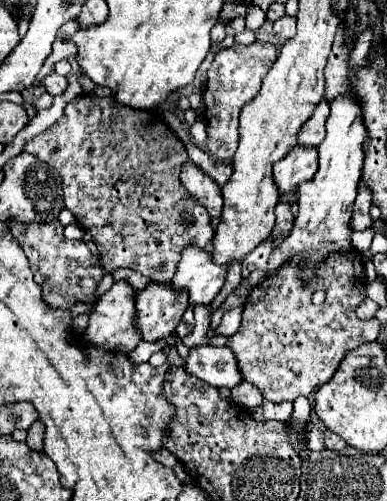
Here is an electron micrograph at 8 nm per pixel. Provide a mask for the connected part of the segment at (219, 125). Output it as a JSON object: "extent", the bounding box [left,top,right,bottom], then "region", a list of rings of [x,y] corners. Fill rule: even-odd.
{"extent":[203,41,277,161],"region":[[[253,41],[251,45],[233,45],[229,49],[221,49],[215,61],[209,67],[207,89],[203,93],[205,115],[207,115],[207,151],[215,159],[231,161],[237,149],[237,127],[239,127],[239,113],[245,103],[249,103],[259,87],[263,75],[271,69],[277,59],[277,47],[263,41]]]}

